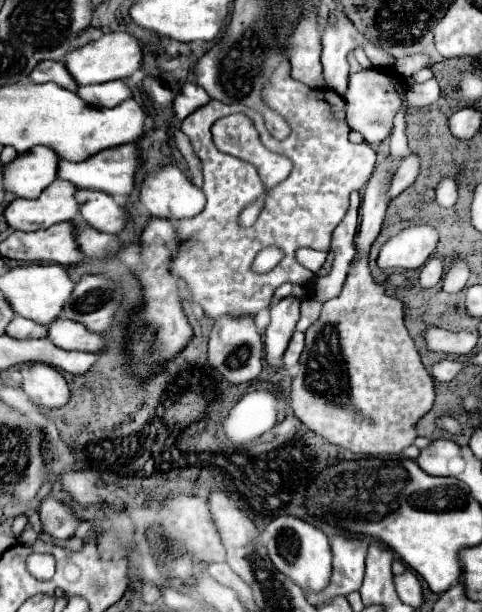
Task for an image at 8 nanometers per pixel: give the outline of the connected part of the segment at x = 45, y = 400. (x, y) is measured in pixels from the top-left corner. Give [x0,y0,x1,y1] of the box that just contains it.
[20,363,70,407]

